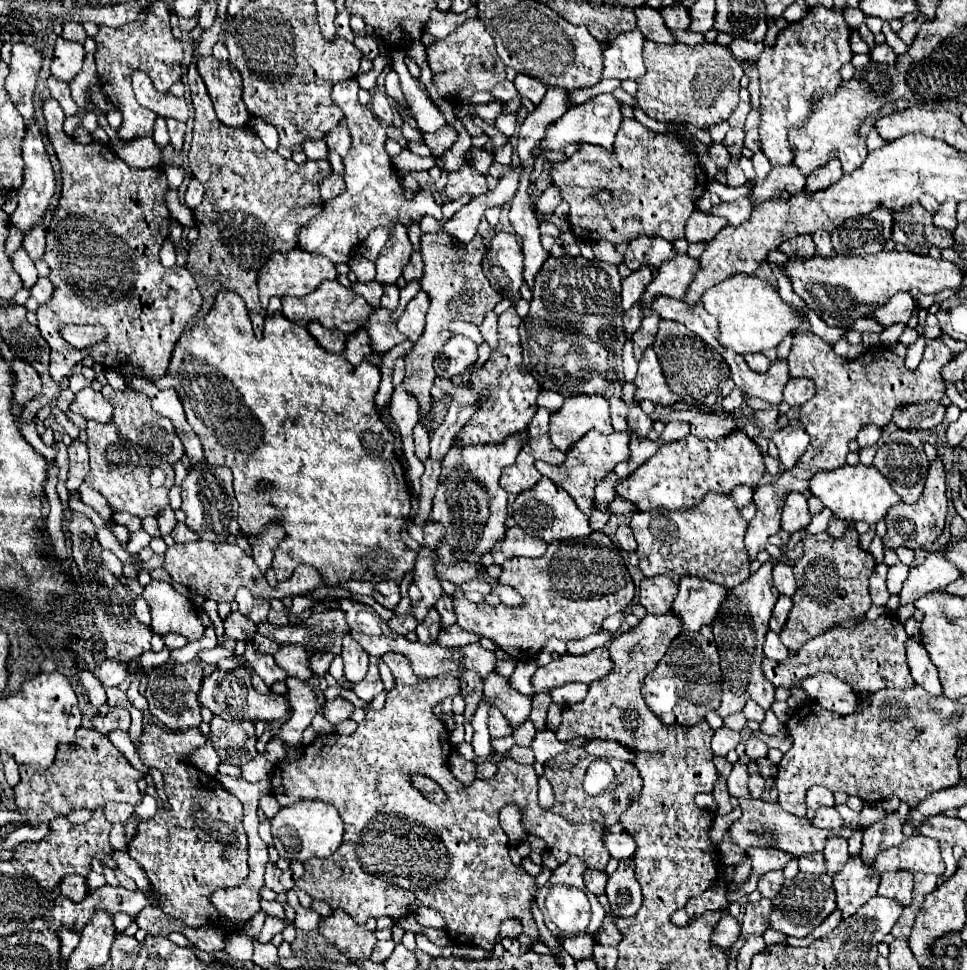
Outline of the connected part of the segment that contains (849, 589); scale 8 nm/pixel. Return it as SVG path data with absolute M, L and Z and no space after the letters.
M848 528L840 540L820 534L804 534L804 556L796 560L796 594L790 618L780 634L782 644L792 650L800 650L808 640L824 634L836 624L862 618L872 606L868 592L868 578L874 572L874 558L858 546L858 532Z

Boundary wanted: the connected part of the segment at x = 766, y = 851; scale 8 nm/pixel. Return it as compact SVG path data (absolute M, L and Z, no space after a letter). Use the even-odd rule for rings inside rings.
M750 848L748 850L748 856L752 858L752 872L748 876L748 880L738 886L736 890L728 890L726 892L726 908L722 912L728 910L728 906L732 902L738 902L740 898L752 894L756 890L756 884L758 884L758 878L764 874L764 872L772 872L772 870L784 870L784 866L788 864L788 860L792 860L792 856L788 856L788 852L780 852L776 848Z

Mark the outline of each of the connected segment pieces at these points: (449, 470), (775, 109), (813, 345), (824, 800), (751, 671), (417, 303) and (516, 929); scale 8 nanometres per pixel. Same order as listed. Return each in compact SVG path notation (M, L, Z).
M528 432L512 434L502 444L478 444L478 446L452 446L442 460L440 484L434 498L432 520L446 528L444 542L452 548L458 560L478 564L480 558L498 548L506 532L506 500L508 494L500 488L502 468L512 464L528 438Z
M822 6L810 9L805 18L790 22L776 38L774 46L766 46L760 60L760 86L762 86L762 120L760 120L760 148L770 158L772 166L786 166L792 160L788 144L788 130L798 128L812 112L810 98L816 90L834 92L842 78L840 66L850 62L850 26L844 22L843 10Z
M812 332L794 334L792 350L788 356L790 378L804 376L816 384L814 398L808 400L800 410L800 422L804 430L810 434L810 444L792 470L786 470L784 474L780 474L774 484L770 482L754 490L754 502L758 510L756 510L756 516L750 520L750 526L746 532L746 544L750 544L750 550L748 550L750 560L754 560L756 554L766 546L768 536L780 530L780 514L782 514L788 492L806 492L810 478L816 472L844 466L848 442L856 438L862 426L876 424L878 428L886 428L896 408L904 404L916 404L920 402L920 394L928 394L928 390L920 388L920 384L924 382L920 374L926 376L928 382L934 382L942 364L936 364L936 358L938 358L936 350L932 358L932 342L926 342L926 346L928 348L924 352L924 360L920 362L918 370L910 372L904 366L904 360L890 350L868 350L860 358L846 362L846 358L836 356L832 346L826 344L822 338L818 338L816 334Z
M812 786L806 796L808 808L818 810L820 806L834 806L834 794L824 786Z
M766 562L754 572L748 580L728 590L724 604L720 604L720 612L712 622L712 630L716 636L716 646L720 654L720 668L722 668L722 704L716 710L722 718L734 712L742 712L744 704L752 698L764 710L770 708L775 701L775 688L764 680L760 670L760 660L764 658L762 644L768 632L768 620L772 616L772 608L778 600L776 586L772 584L772 562Z
M420 290L406 306L402 318L398 320L396 328L410 340L410 342L416 342L422 332L424 332L424 318L426 318L426 312L428 312L428 306L430 306L430 300L428 296Z
M506 920L500 926L500 938L516 938L522 934L522 924L520 920Z

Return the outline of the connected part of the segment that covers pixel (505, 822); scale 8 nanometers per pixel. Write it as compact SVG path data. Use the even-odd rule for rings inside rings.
M510 804L508 810L506 806L500 810L500 826L510 840L510 846L518 846L528 836L528 832L522 828L522 808L516 804Z

